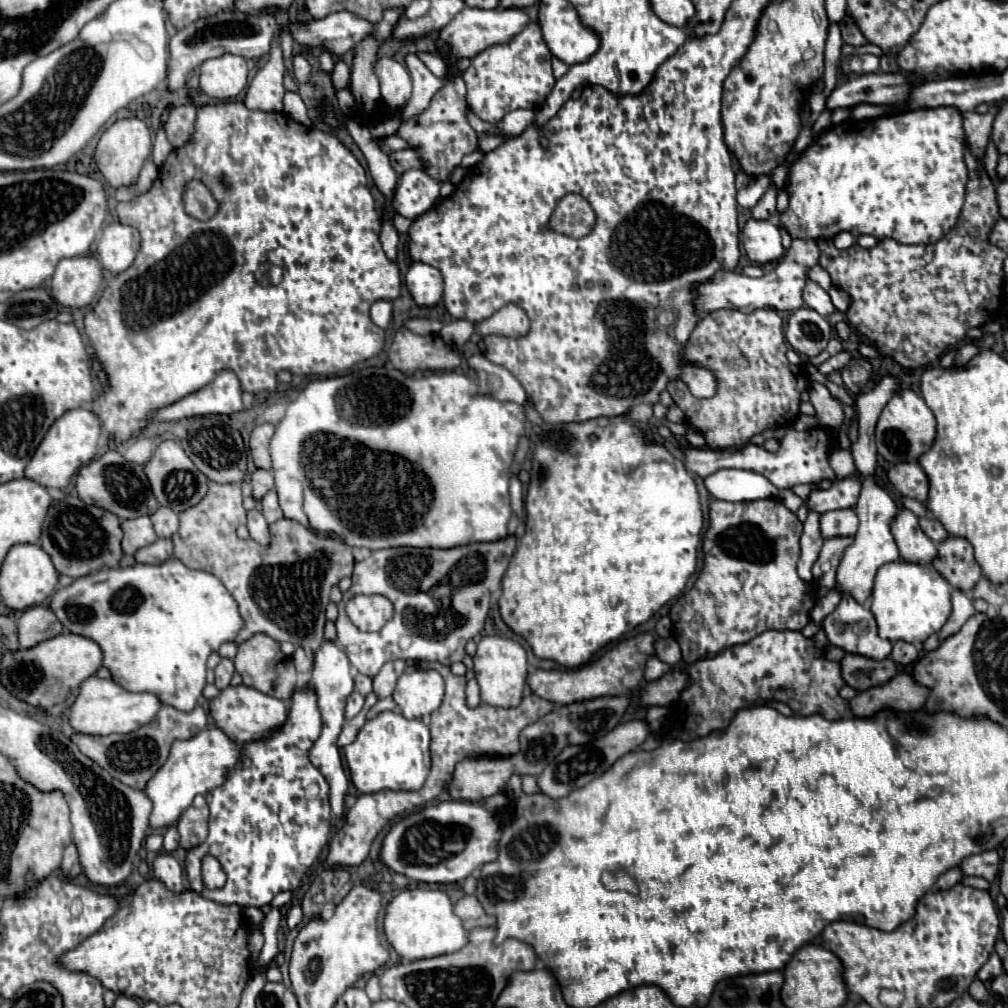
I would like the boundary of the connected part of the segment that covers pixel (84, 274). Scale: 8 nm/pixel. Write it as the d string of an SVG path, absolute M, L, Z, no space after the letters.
M95 257L63 259L51 277L51 297L69 309L87 307L93 301L101 279L101 267Z

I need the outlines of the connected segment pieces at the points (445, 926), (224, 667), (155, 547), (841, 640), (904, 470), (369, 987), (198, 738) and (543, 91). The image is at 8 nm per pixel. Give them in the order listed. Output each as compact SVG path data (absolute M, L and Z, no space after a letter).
M405 889L391 899L383 919L383 931L389 945L397 951L399 957L407 961L437 957L445 953L455 953L467 945L467 931L461 925L461 919L453 913L453 905L447 893L439 889Z
M221 659L221 663L215 667L215 685L217 685L217 689L225 689L225 687L229 687L233 673L235 673L233 661L229 661L229 659Z
M157 539L155 543L139 549L135 553L137 563L147 563L147 565L157 565L167 561L173 555L173 543L171 539Z
M843 595L843 601L837 605L837 609L833 613L829 613L821 627L825 629L827 633L827 639L829 639L829 645L835 645L835 647L841 647L843 651L847 653L857 653L857 655L863 655L863 657L871 657L871 659L887 659L893 645L891 641L887 639L881 639L877 635L877 625L875 625L875 617L869 609L865 609L863 605L859 605L853 597L849 595Z
M915 461L897 463L887 471L887 477L901 495L925 503L927 491L929 491L929 481L927 481L925 471L919 467L919 463L915 463Z
M371 975L365 983L365 993L371 1001L379 1001L381 999L381 987L379 987L379 977L377 975Z
M217 727L201 731L193 739L175 741L167 763L145 785L145 793L153 803L149 825L153 829L165 829L175 825L181 813L193 803L197 795L205 795L207 791L219 787L225 781L227 769L233 767L237 759L239 759L239 745L231 741Z
M527 23L511 41L503 45L491 45L475 55L469 69L463 73L463 81L467 85L469 109L491 125L515 109L537 111L555 85L551 73L551 53L541 37L539 25Z

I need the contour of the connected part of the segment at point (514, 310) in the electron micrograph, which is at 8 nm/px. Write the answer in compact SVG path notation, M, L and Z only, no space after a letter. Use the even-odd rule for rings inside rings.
M513 303L505 305L489 319L475 325L477 331L485 335L505 335L505 337L521 337L529 331L529 319L525 311Z

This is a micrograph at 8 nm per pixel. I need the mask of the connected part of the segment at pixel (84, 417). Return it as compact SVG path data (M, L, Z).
M77 407L63 413L63 417L59 417L59 421L55 421L55 425L51 425L51 429L45 433L39 449L25 469L25 477L29 477L31 481L39 481L39 485L43 487L65 489L77 469L81 465L87 465L97 453L97 441L101 433L103 429L99 419L87 407Z

